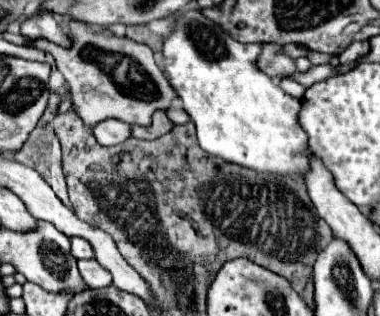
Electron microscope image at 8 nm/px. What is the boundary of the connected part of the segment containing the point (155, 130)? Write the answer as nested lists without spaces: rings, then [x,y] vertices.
[[[156,111],[152,115],[152,125],[142,127],[142,125],[132,125],[132,137],[136,139],[156,139],[162,137],[172,129],[172,121],[166,117],[166,111]]]

